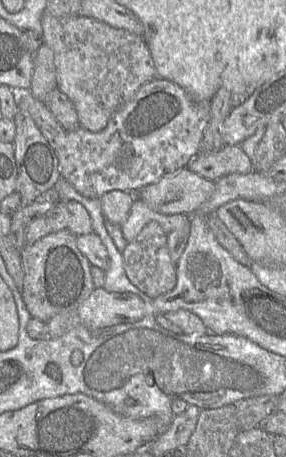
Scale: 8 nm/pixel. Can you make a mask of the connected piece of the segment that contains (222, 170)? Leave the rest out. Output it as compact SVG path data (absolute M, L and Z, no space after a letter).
M224 145L213 152L200 152L188 164L188 169L214 182L230 174L254 171L251 159L240 146L233 145Z

